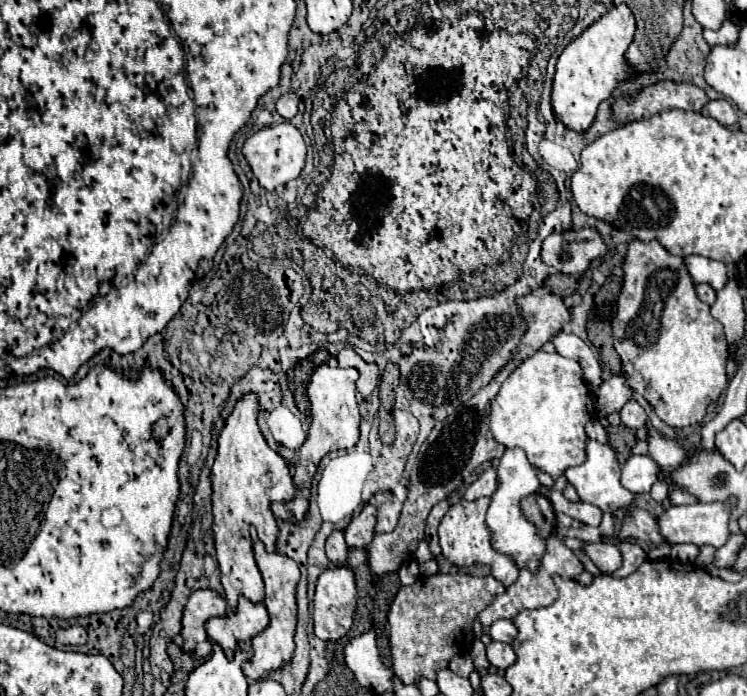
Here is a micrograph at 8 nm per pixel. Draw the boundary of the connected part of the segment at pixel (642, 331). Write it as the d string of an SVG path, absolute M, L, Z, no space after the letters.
M633 240L627 248L627 254L625 254L625 260L621 264L623 268L623 286L621 286L621 292L617 296L617 314L611 322L613 326L613 338L615 338L615 350L617 354L621 356L621 372L625 376L625 384L639 392L649 404L651 408L655 410L655 414L665 422L669 424L671 428L687 428L687 426L695 426L695 424L701 424L703 418L705 418L705 412L707 412L707 406L709 402L717 400L721 396L721 392L727 388L727 372L725 372L725 364L727 364L727 340L725 340L725 334L723 334L723 324L717 322L711 314L709 314L709 306L703 304L699 298L697 298L697 292L695 292L695 286L687 274L687 268L683 266L683 258L681 256L673 256L669 254L657 240L651 240L651 242L641 242L641 240Z

